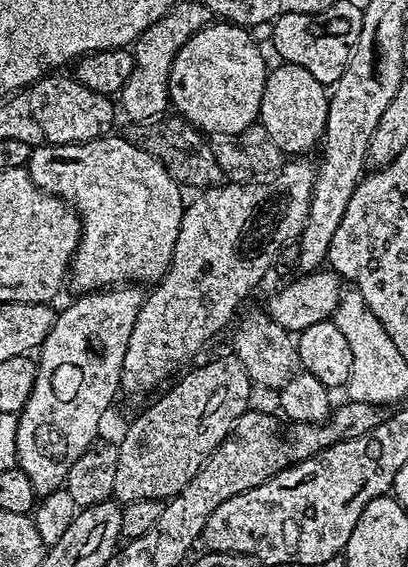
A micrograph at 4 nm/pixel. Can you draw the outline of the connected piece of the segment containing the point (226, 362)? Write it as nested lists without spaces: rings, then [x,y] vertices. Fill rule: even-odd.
[[[227,355],[227,357],[219,357],[216,361],[211,361],[208,365],[199,365],[196,369],[188,368],[183,378],[172,387],[168,393],[160,392],[155,402],[128,427],[123,433],[123,438],[118,438],[117,444],[119,447],[119,454],[117,455],[117,480],[113,482],[113,491],[115,492],[114,500],[128,505],[129,503],[137,503],[138,501],[161,501],[166,502],[168,499],[178,497],[181,491],[185,491],[185,487],[193,479],[193,475],[197,475],[197,471],[201,471],[201,467],[213,455],[213,451],[217,451],[217,447],[221,442],[227,438],[229,431],[237,423],[237,419],[241,419],[243,413],[248,412],[251,401],[251,392],[253,386],[249,375],[245,371],[245,367],[241,367],[241,363],[234,355]]]

